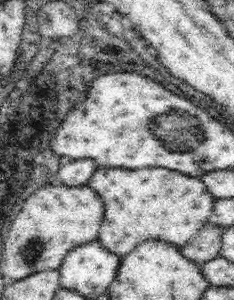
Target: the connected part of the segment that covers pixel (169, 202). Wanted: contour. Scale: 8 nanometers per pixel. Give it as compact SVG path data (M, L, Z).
M96 170L88 186L100 196L104 208L104 220L97 236L99 247L120 258L148 238L184 246L208 222L214 208L210 192L198 178L170 170Z

